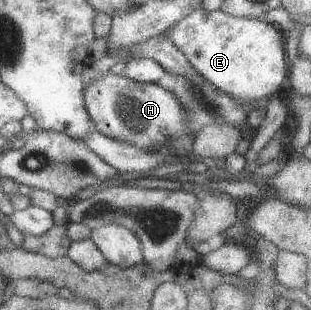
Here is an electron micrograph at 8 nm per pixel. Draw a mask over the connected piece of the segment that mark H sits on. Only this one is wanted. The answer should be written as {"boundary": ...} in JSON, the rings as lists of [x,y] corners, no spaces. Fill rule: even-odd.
{"boundary":[[[109,71],[101,78],[90,81],[81,93],[88,119],[100,135],[143,147],[171,139],[175,141],[173,149],[180,157],[187,156],[191,151],[191,133],[185,138],[185,111],[179,101],[158,83],[132,81]]]}

